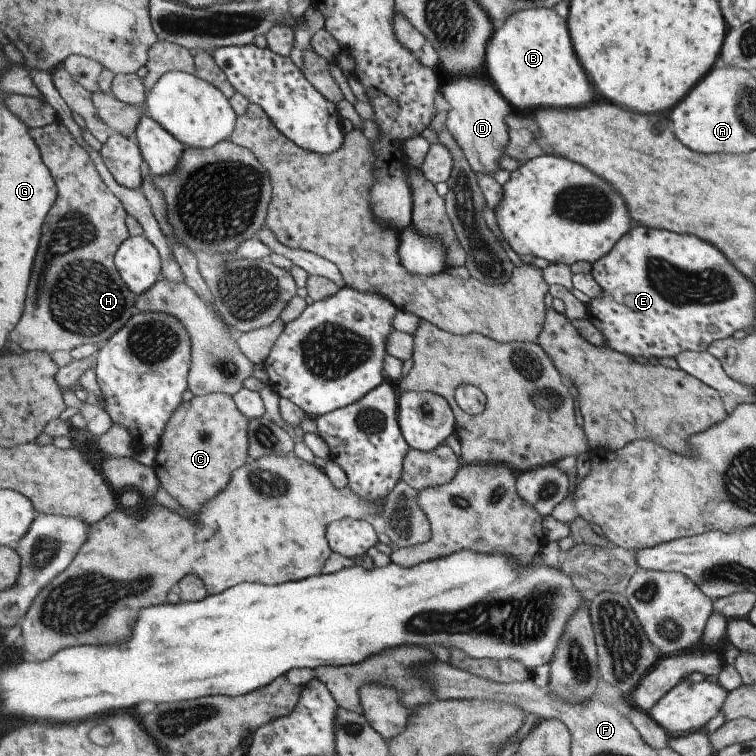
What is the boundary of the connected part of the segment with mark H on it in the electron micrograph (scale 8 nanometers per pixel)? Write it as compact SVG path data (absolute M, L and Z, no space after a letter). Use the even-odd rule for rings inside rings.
M57 118L52 125L33 128L31 134L45 156L45 164L49 164L56 178L59 198L53 212L49 212L49 224L45 224L45 236L41 240L37 264L33 266L33 280L25 300L24 316L13 330L10 340L25 351L58 350L69 353L84 344L98 346L116 336L135 314L140 313L135 308L136 295L128 288L116 266L116 254L121 244L130 238L125 224L128 212L101 177L93 153L83 144L75 127L67 127L63 120Z

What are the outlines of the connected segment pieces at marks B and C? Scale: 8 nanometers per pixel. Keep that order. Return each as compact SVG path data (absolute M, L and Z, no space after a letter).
M551 8L521 10L509 16L505 26L497 30L493 40L489 42L485 70L486 77L500 90L500 94L505 96L515 111L520 113L521 110L537 108L579 108L591 104L595 98L595 88L577 58L568 22Z
M229 394L195 395L181 404L157 446L154 470L161 488L181 507L193 514L201 512L209 500L213 502L231 484L233 472L248 464L250 422Z

